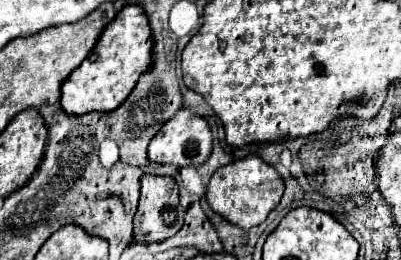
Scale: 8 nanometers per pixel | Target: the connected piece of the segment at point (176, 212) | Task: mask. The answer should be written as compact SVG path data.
M142 175L140 179L140 203L134 215L134 241L158 243L180 231L184 223L184 209L178 201L178 185L172 177Z

